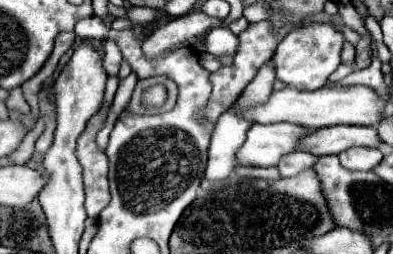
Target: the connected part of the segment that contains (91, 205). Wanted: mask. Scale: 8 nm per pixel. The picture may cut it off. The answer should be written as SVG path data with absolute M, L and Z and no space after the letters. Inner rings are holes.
M103 106L89 122L81 138L77 140L77 160L83 166L83 182L85 182L85 210L91 218L97 218L99 212L109 204L109 182L107 182L107 170L109 162L105 154L101 154L95 146L97 132L105 126L107 114L111 110L109 106Z

